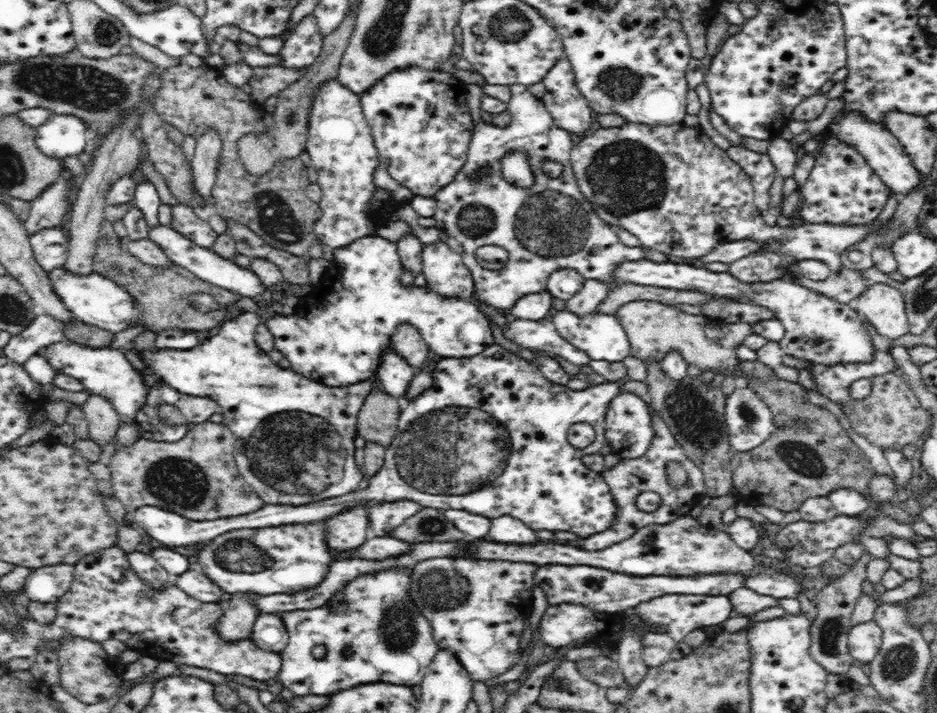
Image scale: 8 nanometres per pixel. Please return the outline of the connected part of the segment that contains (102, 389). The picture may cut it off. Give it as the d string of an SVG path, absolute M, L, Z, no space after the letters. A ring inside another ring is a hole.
M63 338L60 342L42 348L40 353L48 359L48 365L52 365L56 373L64 373L71 376L71 378L79 381L89 393L107 398L108 402L115 406L120 422L128 422L130 424L135 421L136 412L146 402L149 388L143 384L142 375L132 366L121 351L110 347L95 349Z

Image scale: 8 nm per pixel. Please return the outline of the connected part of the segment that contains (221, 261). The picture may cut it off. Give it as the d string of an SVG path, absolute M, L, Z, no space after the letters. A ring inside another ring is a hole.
M158 224L158 226L148 228L148 231L148 240L152 240L155 244L158 244L158 246L164 250L164 253L168 255L168 258L170 258L173 264L184 267L198 278L214 286L219 286L230 292L235 292L244 298L258 296L258 294L262 294L265 291L265 284L262 283L258 275L256 275L252 269L241 267L230 261L230 259L222 258L211 250L207 250L202 246L197 246L182 234L179 234L171 226Z

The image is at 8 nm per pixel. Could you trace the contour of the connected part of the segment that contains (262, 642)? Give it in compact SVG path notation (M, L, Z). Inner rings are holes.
M261 614L254 622L250 639L260 649L282 654L289 642L289 634L281 614Z

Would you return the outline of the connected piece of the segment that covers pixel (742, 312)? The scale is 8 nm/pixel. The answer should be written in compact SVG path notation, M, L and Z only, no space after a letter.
M712 299L702 303L700 310L704 316L716 318L726 323L758 322L775 318L775 314L763 306L741 303L730 299Z

